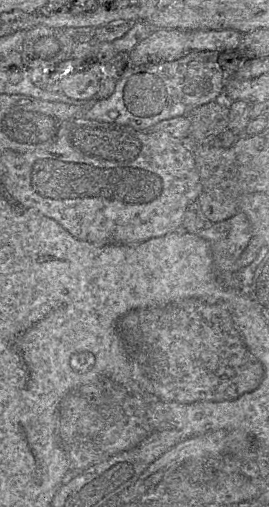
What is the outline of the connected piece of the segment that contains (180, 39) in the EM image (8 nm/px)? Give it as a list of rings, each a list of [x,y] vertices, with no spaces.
[[[151,29],[150,35],[128,52],[127,67],[171,62],[189,51],[187,31]]]

